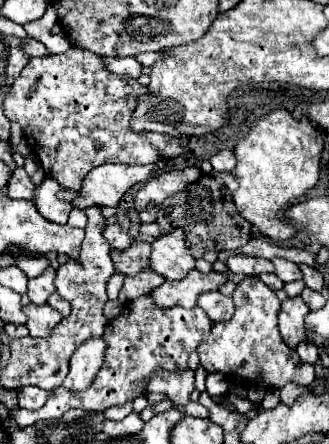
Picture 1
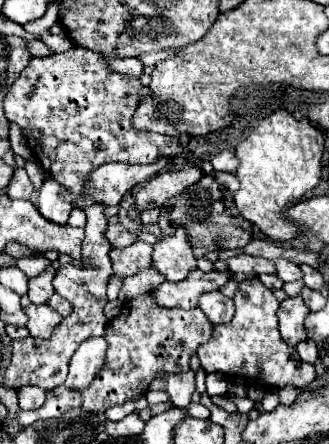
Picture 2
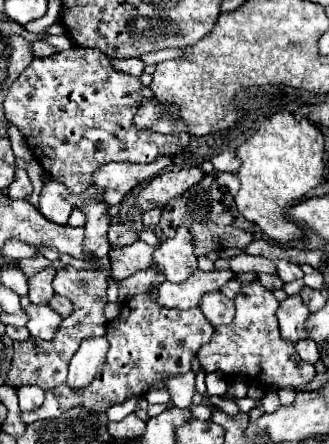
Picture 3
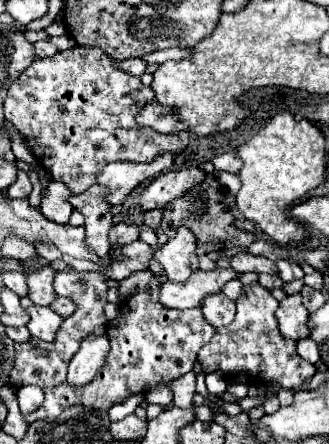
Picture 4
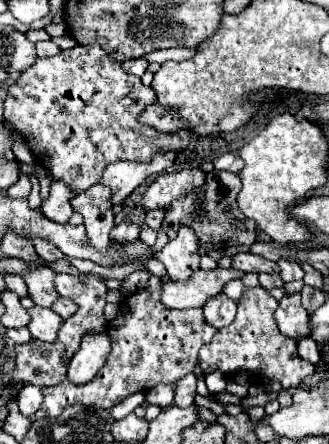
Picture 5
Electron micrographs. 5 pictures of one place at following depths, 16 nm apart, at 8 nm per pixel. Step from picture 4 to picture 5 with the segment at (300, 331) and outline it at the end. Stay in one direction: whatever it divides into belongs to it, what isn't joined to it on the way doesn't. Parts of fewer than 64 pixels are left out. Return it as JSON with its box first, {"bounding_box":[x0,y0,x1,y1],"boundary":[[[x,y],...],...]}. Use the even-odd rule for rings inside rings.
{"bounding_box":[274,294,308,340],"boundary":[[[286,294],[274,314],[284,336],[296,340],[308,336],[308,312],[300,302],[300,294]]]}

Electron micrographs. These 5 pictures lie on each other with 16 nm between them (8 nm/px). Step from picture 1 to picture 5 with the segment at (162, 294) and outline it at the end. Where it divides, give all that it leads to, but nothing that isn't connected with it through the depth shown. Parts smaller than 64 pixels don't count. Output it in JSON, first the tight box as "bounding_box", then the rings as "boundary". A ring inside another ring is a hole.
{"bounding_box":[160,268,242,308],"boundary":[[[216,268],[210,272],[196,270],[186,282],[164,282],[160,302],[166,308],[200,308],[208,296],[220,294],[224,284],[234,278],[242,278],[242,272],[234,268]]]}

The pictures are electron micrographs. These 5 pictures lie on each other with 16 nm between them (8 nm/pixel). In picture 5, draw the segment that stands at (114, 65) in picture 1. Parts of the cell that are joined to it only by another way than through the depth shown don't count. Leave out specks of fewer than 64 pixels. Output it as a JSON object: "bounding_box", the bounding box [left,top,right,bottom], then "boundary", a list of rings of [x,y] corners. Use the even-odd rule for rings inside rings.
{"bounding_box":[120,58,148,76],"boundary":[[[132,58],[132,60],[126,60],[126,62],[120,62],[122,70],[128,70],[130,74],[136,74],[136,76],[142,76],[148,68],[148,62],[144,58]]]}

